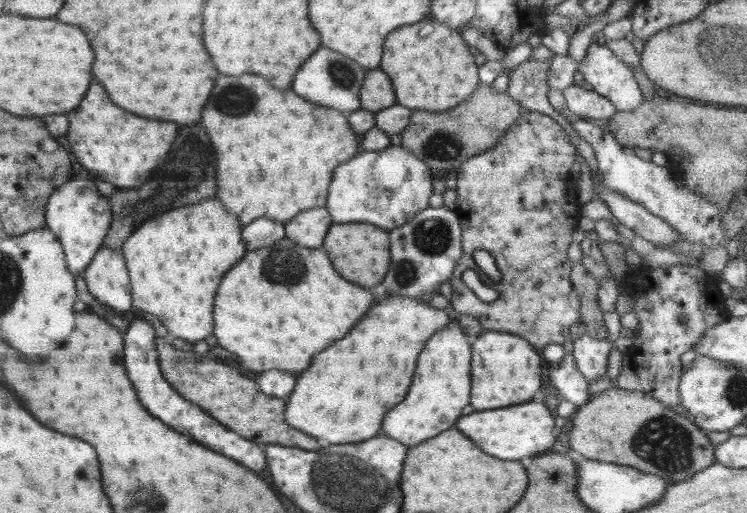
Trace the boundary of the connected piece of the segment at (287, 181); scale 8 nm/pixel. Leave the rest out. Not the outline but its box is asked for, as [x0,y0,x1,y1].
[202,76,358,226]

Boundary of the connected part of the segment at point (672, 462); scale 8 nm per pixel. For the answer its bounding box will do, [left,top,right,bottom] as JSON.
[568,386,716,483]

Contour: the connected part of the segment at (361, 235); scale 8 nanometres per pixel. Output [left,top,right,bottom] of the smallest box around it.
[322,224,390,286]

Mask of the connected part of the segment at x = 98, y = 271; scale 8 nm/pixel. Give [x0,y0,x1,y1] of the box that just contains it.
[84,247,133,316]

